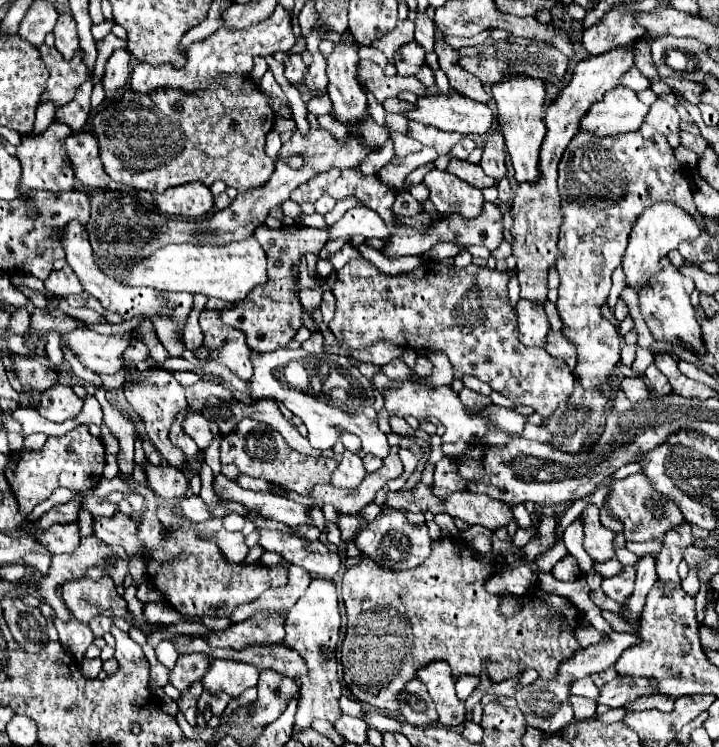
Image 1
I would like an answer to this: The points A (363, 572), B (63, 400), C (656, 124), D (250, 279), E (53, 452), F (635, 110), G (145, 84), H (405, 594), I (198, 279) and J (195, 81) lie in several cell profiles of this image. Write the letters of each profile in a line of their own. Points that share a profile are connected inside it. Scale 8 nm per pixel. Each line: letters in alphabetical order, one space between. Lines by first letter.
A H
B
C
D I
E
F
G J

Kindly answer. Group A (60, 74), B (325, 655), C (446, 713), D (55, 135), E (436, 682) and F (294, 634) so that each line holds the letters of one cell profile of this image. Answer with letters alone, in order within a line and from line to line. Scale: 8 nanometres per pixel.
A
B F
C E
D

